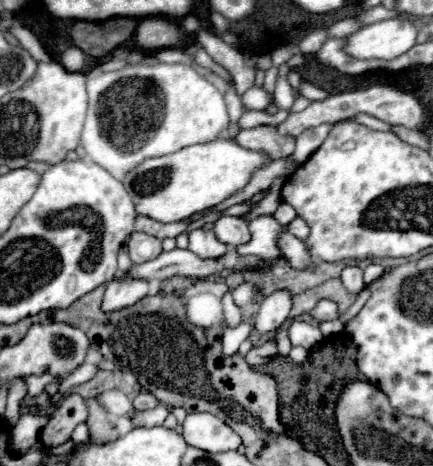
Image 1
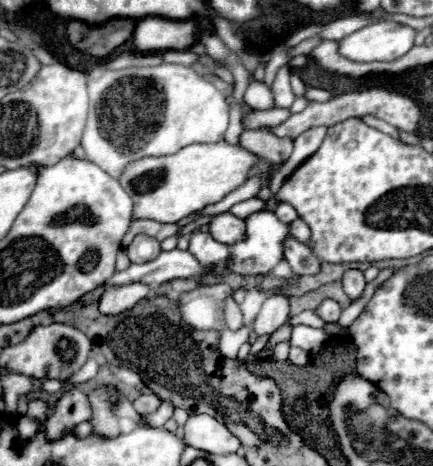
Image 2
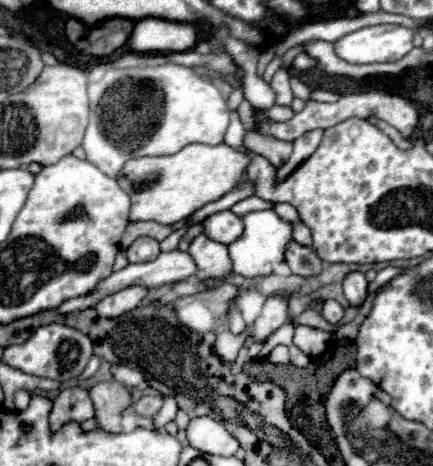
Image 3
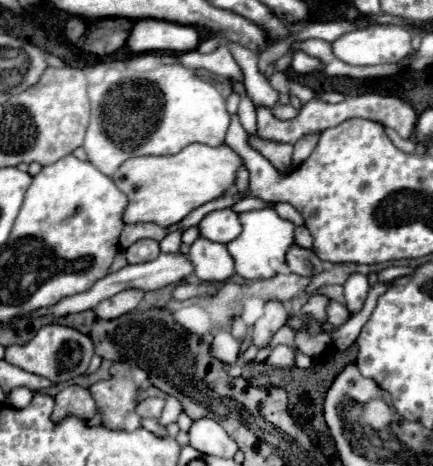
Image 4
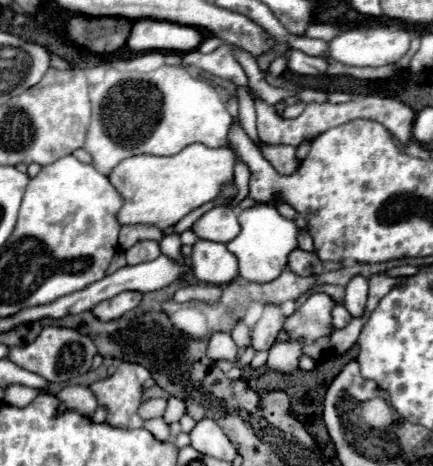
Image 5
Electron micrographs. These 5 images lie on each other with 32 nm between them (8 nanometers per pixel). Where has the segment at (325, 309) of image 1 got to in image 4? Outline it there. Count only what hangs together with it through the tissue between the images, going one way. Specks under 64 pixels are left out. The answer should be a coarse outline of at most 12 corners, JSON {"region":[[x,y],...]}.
{"region":[[330,302],[328,322],[340,328],[350,312],[344,304]]}

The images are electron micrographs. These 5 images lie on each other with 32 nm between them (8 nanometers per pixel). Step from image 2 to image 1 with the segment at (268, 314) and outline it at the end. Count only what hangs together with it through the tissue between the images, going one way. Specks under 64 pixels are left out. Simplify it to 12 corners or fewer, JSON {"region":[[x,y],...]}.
{"region":[[288,290],[266,296],[254,318],[258,334],[276,332],[288,320]]}

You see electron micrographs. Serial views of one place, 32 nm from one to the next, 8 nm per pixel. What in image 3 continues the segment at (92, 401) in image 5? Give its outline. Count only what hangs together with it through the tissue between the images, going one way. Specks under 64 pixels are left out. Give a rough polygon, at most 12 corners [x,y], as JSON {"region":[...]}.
{"region":[[78,386],[62,390],[50,414],[52,430],[68,420],[94,418],[90,394]]}

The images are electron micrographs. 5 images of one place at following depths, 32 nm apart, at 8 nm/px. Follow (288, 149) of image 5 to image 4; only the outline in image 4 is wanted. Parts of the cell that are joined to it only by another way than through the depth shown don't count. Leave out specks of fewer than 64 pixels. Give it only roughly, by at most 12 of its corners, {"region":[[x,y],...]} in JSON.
{"region":[[250,136],[256,148],[280,172],[292,172],[292,144],[268,144]]}

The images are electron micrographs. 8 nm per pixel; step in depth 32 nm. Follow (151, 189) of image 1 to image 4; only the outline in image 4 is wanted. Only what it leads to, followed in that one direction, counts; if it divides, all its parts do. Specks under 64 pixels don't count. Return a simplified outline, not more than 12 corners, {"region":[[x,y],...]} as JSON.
{"region":[[226,144],[128,158],[124,224],[170,228],[234,186]]}

